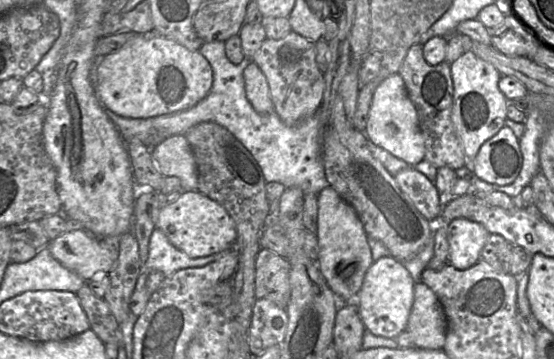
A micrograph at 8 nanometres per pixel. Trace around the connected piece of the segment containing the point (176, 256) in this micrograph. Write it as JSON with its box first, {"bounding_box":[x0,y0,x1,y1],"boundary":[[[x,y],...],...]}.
{"bounding_box":[144,227,232,277],"boundary":[[[157,227],[153,230],[149,241],[148,258],[144,265],[147,271],[159,271],[168,277],[178,270],[203,267],[224,258],[232,250],[232,246],[219,253],[201,258],[191,258],[173,246],[166,235]]]}

